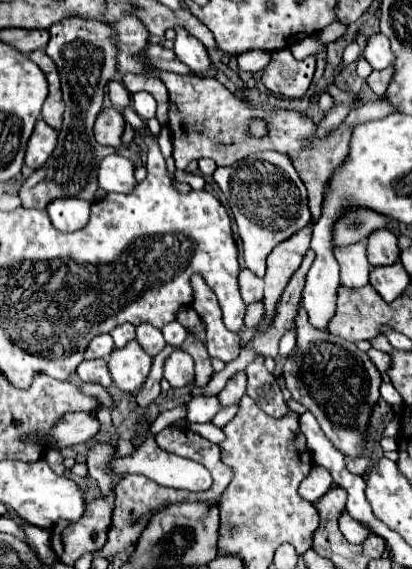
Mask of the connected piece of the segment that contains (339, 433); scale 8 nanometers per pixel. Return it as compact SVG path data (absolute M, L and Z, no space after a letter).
M306 310L298 312L296 330L296 348L284 364L286 388L292 392L294 400L302 402L316 416L330 442L346 456L356 458L364 452L366 424L380 396L380 372L354 342L310 326Z

